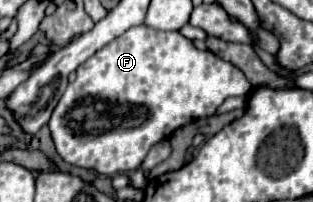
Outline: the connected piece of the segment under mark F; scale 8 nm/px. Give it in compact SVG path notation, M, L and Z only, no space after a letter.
M145 24L97 50L85 60L75 80L55 106L49 128L59 156L99 174L137 170L147 152L177 128L213 116L229 96L245 96L251 82L233 64L193 46L181 32L163 32Z

